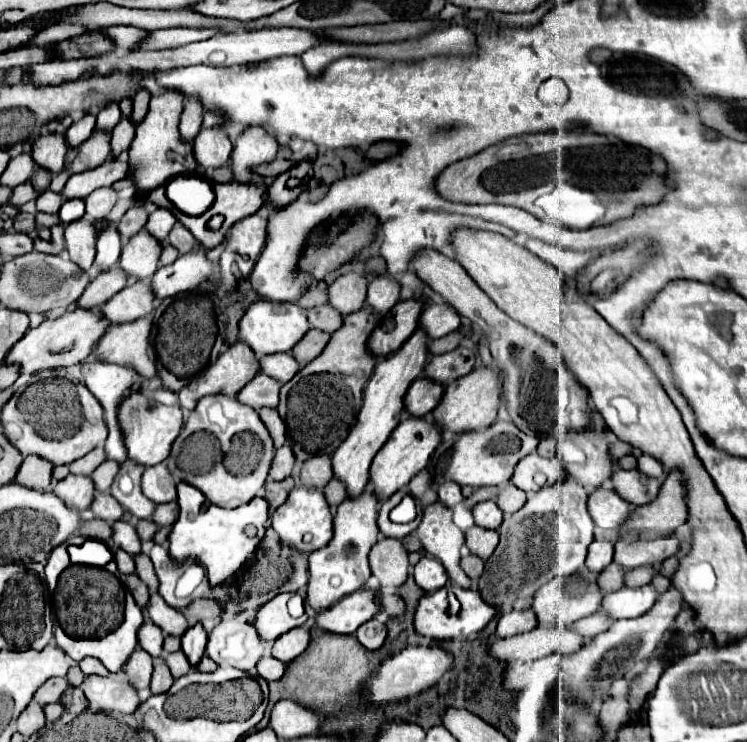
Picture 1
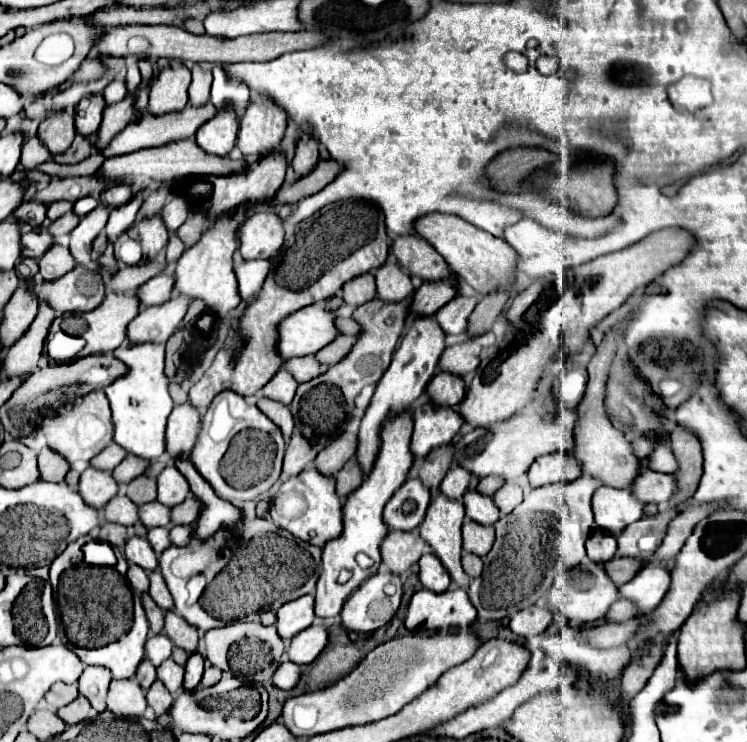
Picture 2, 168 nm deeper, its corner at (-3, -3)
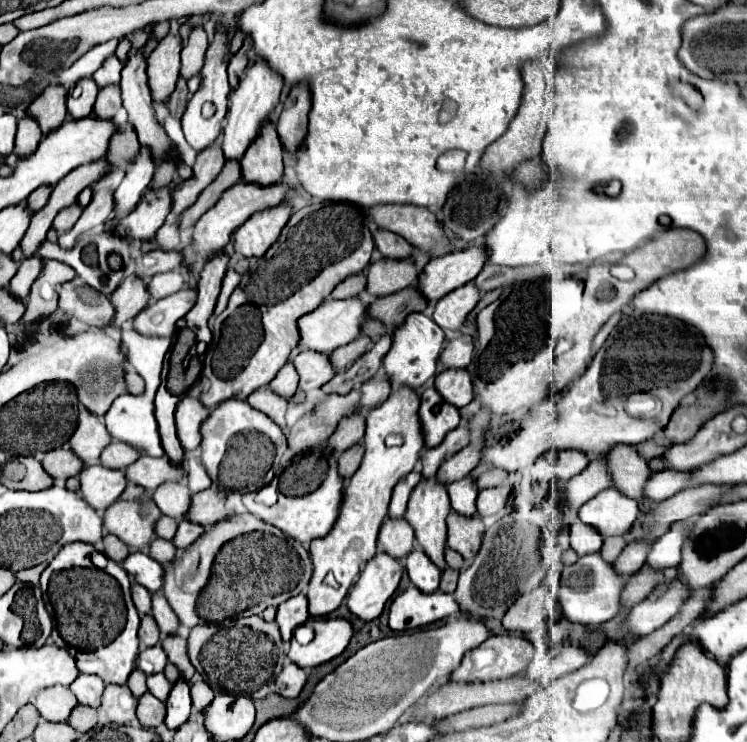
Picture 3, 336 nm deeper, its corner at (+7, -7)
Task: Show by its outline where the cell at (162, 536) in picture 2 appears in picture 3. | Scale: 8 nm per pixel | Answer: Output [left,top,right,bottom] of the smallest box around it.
[148,537,176,563]

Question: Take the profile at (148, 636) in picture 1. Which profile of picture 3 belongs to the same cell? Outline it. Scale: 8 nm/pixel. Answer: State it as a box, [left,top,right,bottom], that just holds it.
[136,643,168,675]

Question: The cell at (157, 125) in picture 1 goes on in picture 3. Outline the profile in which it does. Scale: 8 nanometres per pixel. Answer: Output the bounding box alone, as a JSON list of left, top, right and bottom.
[146,33,180,103]

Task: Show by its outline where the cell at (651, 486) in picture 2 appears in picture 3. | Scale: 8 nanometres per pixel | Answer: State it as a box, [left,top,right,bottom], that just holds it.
[644,469,690,501]

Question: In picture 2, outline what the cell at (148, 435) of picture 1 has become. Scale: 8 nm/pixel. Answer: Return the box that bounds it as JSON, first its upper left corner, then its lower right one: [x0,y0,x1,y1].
[166,405,200,457]

